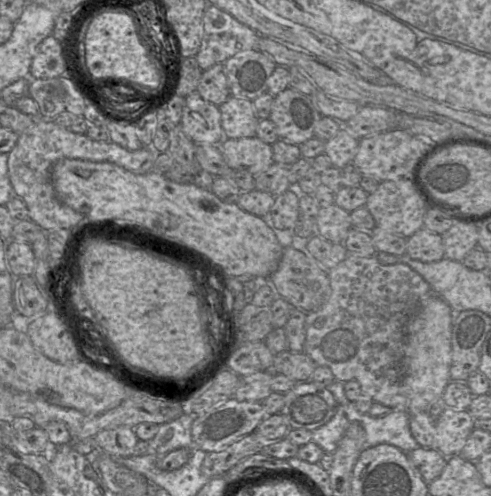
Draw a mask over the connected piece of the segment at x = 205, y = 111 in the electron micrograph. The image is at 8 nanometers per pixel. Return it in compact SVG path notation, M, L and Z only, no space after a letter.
M197 91L185 97L180 127L195 144L218 145L224 139L219 106L204 100Z

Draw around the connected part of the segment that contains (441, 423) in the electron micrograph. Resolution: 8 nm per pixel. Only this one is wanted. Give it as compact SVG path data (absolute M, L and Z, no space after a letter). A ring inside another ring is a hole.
M447 408L437 418L435 439L431 449L446 458L458 455L474 430L474 422L475 419L468 411Z

